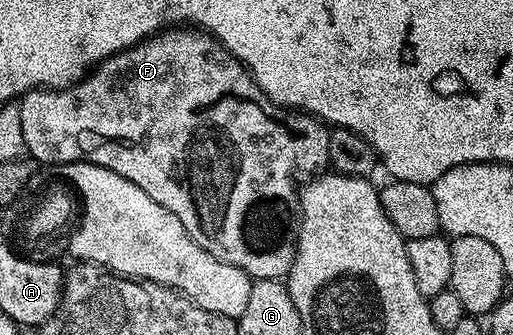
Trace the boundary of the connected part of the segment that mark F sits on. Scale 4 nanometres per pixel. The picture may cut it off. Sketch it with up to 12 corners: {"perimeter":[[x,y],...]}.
{"perimeter":[[169,27],[19,98],[214,259],[287,278],[329,126]]}

